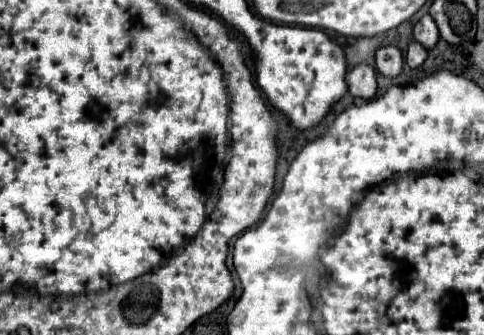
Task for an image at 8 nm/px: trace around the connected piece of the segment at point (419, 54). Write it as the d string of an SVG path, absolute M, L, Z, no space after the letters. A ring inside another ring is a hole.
M412 40L408 46L408 52L406 52L406 64L410 68L420 68L424 64L426 56L428 56L428 50L424 46L420 46L416 40Z

